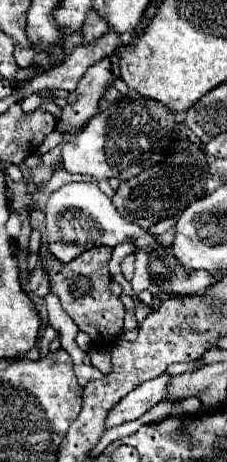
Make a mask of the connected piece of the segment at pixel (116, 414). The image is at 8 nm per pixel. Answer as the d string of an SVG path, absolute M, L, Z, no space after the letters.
M161 375L157 379L141 383L141 387L133 389L129 395L125 395L125 399L121 399L121 403L117 403L109 411L105 419L105 427L111 429L121 423L139 419L143 413L147 413L151 407L155 407L165 397L167 381L169 381L169 375Z

